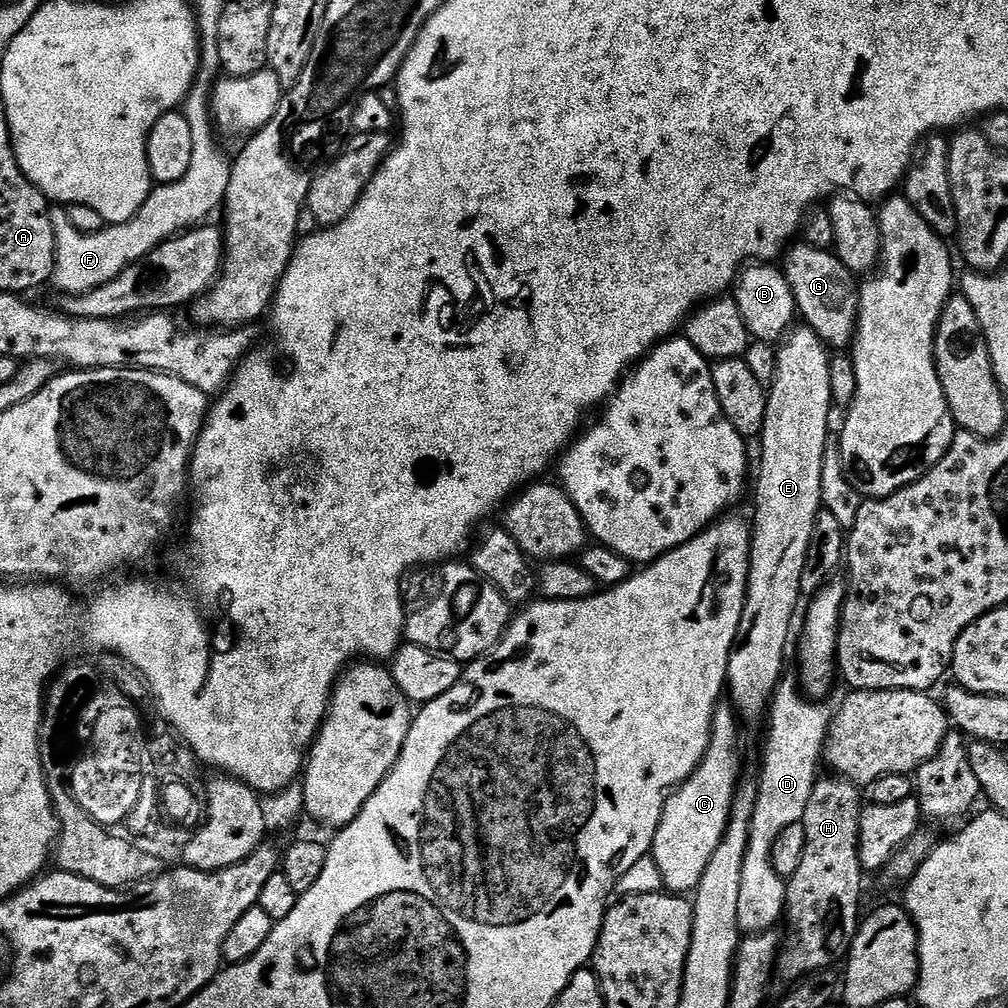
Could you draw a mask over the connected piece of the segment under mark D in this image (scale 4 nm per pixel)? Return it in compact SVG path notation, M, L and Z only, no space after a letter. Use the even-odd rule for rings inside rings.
M785 674L780 677L780 685L776 687L776 692L772 696L772 702L770 705L770 711L767 713L766 721L768 720L768 742L764 748L764 769L760 772L760 780L756 784L756 805L754 806L754 818L750 822L750 842L746 846L746 862L742 862L742 887L738 893L738 926L740 927L741 933L744 934L755 934L757 932L767 932L777 927L776 923L781 923L782 917L785 915L786 909L784 906L784 894L786 891L786 880L785 877L780 876L774 870L772 865L772 851L774 850L774 842L778 840L780 835L786 830L786 826L791 824L798 824L803 821L804 815L806 814L806 802L810 802L810 794L814 794L814 786L818 779L818 773L816 771L822 768L822 757L824 754L824 743L828 741L828 731L832 725L832 717L834 715L833 705L824 703L828 702L817 702L815 699L809 698L802 691L802 684L795 675Z

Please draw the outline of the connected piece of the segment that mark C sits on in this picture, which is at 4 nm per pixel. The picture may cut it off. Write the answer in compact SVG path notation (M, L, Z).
M720 706L716 709L712 719L712 741L702 762L696 767L696 773L665 799L660 825L652 843L650 855L654 858L654 862L658 862L658 870L662 870L662 882L665 889L672 894L695 893L698 882L702 882L702 874L706 870L706 865L710 863L710 858L714 858L714 850L718 850L718 842L722 842L722 838L726 834L736 789L742 783L742 777L740 777L740 728L736 725L738 716L731 707L728 707L729 709L724 707Z

